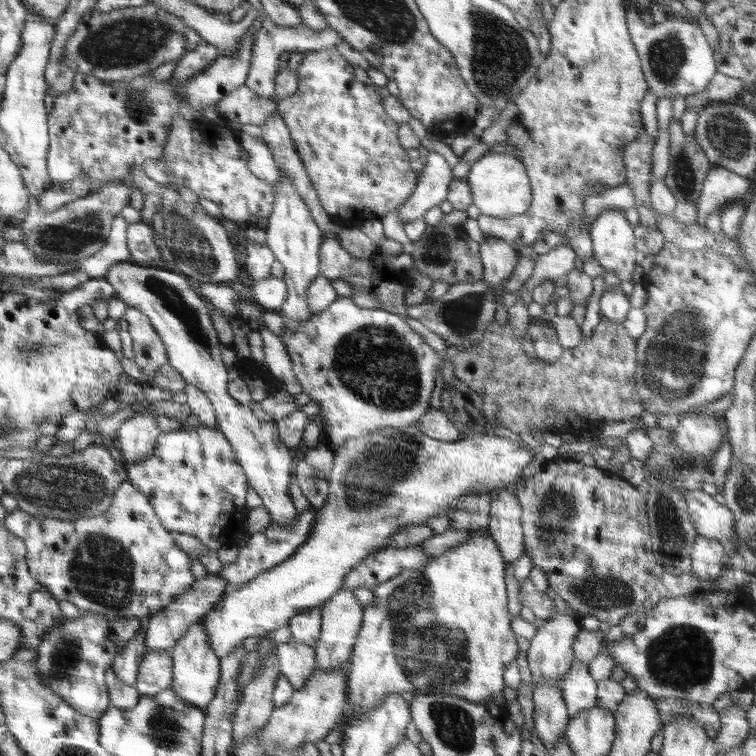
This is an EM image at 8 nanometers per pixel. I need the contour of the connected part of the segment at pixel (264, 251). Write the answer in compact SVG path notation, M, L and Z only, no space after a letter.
M248 240L248 244L246 249L242 249L243 252L247 252L243 256L243 259L245 260L243 264L243 273L245 275L248 275L252 277L255 283L258 283L259 281L265 280L266 278L271 277L271 268L276 262L274 253L268 248L268 245L266 242L251 242L251 240Z

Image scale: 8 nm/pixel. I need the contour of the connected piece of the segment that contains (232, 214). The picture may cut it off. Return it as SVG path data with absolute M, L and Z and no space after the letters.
M176 113L171 118L167 139L164 143L163 158L166 161L156 162L148 159L141 164L141 168L148 178L155 180L158 185L171 186L172 188L190 188L198 194L199 198L208 198L216 202L220 207L222 216L232 220L237 224L265 221L270 216L275 201L275 190L272 184L268 184L264 179L258 178L249 168L245 157L245 148L238 140L218 140L220 134L214 132L200 132L196 130L192 123L189 123L181 113Z

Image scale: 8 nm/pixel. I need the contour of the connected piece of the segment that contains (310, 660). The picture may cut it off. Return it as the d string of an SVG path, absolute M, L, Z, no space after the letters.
M294 640L276 645L278 668L287 681L300 690L315 671L315 649Z

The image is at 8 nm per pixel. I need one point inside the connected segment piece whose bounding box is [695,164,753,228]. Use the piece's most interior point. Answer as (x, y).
(720, 187)

